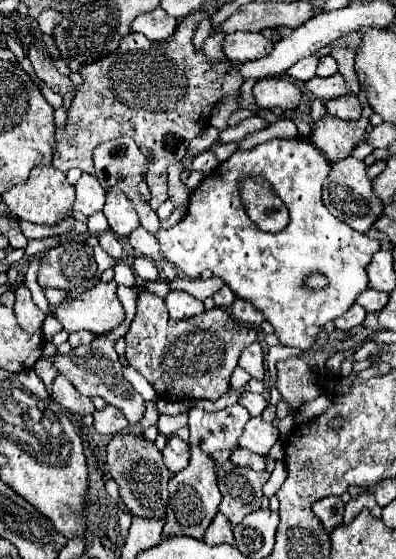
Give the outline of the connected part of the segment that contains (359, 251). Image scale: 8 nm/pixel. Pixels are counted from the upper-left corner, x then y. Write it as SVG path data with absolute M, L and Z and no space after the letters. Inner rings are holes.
M309 137L271 139L251 151L237 151L211 175L207 175L191 193L187 215L175 227L157 231L155 237L161 245L161 253L189 279L197 279L205 269L211 269L213 275L221 277L237 297L253 303L265 315L265 319L275 327L275 335L279 337L281 345L309 349L323 325L343 315L355 303L355 297L369 287L365 267L367 263L371 263L373 253L379 251L377 241L369 239L363 233L357 233L347 223L333 217L329 209L321 203L321 185L325 183L327 173L331 173L331 161L313 145ZM261 175L269 183L271 191L289 209L289 225L279 233L261 231L247 217L241 201L241 183L245 179ZM315 271L323 273L329 279L329 285L321 291L309 291L303 287L303 279Z

